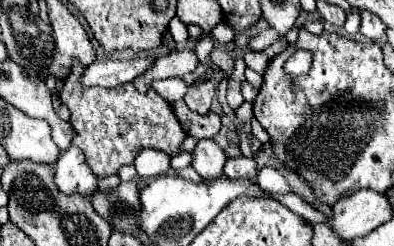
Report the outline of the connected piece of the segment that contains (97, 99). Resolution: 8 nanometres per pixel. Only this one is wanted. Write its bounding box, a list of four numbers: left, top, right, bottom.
[61,65,185,177]

